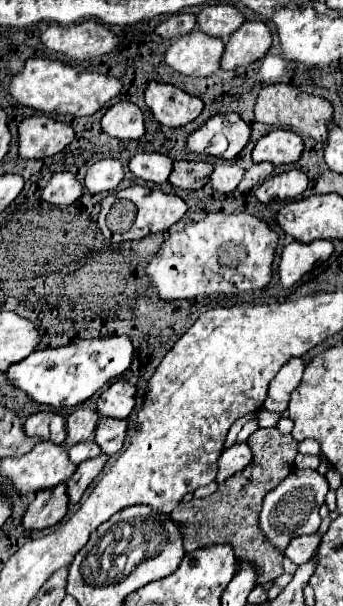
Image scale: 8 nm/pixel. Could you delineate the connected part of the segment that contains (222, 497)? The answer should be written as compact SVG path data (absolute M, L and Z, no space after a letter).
M275 427L271 429L257 429L249 437L249 447L253 449L253 463L229 479L225 479L217 491L205 499L193 499L189 503L177 505L173 509L171 519L181 527L183 533L183 547L185 551L195 551L199 547L211 545L211 543L229 543L233 545L237 559L255 561L259 565L259 583L263 585L267 581L275 581L283 573L283 553L265 537L265 533L259 529L259 513L261 503L265 495L275 489L291 471L295 463L297 441L291 435L279 433Z

